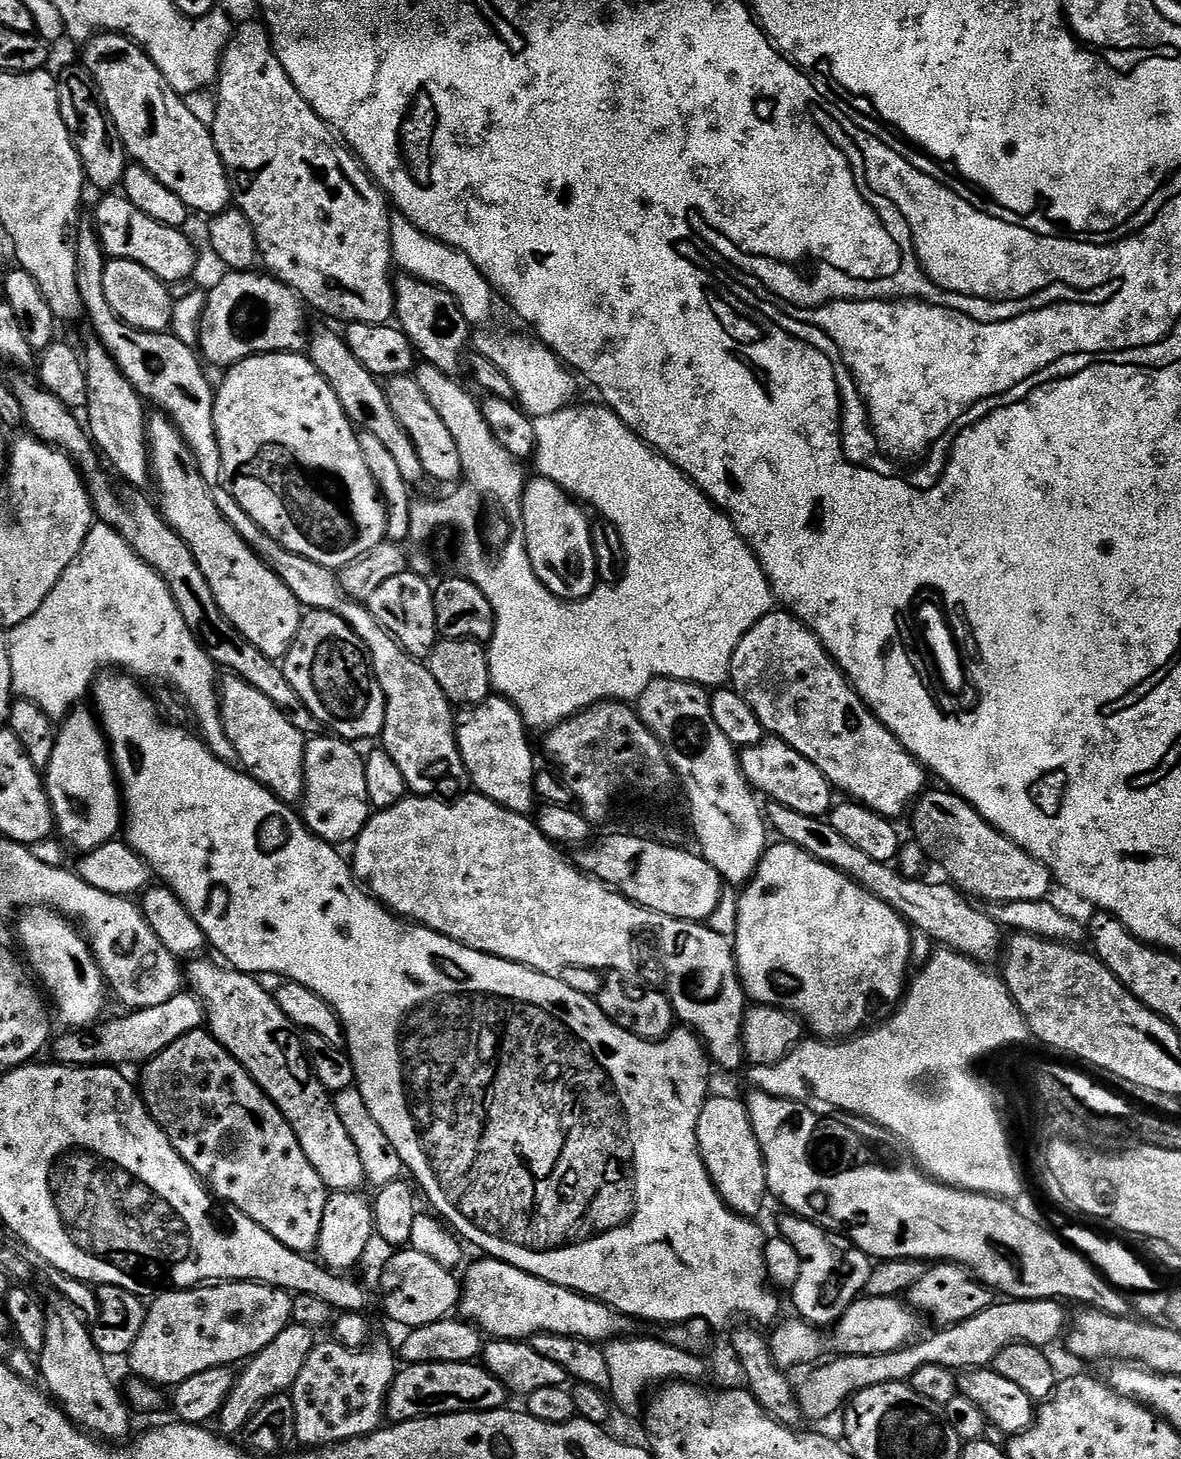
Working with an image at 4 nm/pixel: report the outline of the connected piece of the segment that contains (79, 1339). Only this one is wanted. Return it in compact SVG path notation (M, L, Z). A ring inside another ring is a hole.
M61 1295L53 1296L43 1309L44 1348L38 1354L38 1376L44 1379L43 1387L77 1428L104 1442L127 1441L133 1413L108 1373L109 1361L94 1346L89 1325L80 1312Z

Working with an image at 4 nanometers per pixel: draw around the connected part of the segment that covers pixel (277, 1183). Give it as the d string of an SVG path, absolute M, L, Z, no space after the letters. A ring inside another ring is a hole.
M207 1031L191 1032L178 1042L166 1046L162 1054L143 1065L138 1091L149 1114L170 1138L174 1150L206 1182L217 1201L225 1200L237 1208L240 1216L262 1226L282 1246L312 1254L317 1251L322 1230L322 1214L326 1214L329 1190L318 1178L318 1170L310 1166L310 1158L302 1154L302 1146L286 1118L274 1102L254 1082L252 1075Z

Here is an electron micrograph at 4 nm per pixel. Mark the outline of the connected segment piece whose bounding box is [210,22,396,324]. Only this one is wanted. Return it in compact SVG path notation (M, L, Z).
M263 23L239 25L233 31L220 57L215 92L216 113L210 119L214 146L228 172L235 207L250 218L259 259L268 267L265 269L291 288L309 309L317 308L348 324L389 323L396 310L389 201L352 149L341 143L298 94L272 52L272 39Z

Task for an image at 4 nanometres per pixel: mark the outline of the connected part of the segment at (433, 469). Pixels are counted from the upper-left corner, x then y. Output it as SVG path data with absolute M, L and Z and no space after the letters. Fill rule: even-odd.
M415 375L393 376L384 384L384 394L390 404L390 410L394 412L394 418L401 423L402 430L414 444L414 450L418 450L418 458L422 462L422 470L429 481L437 480L440 484L452 484L463 477L462 458L458 458L458 446L454 443L450 430L442 423L442 418L426 394L422 394L422 386L418 386Z

